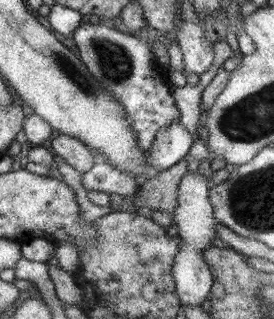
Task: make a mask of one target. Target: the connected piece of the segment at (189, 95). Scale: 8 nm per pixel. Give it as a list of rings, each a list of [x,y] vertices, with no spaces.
[[[186,84],[183,87],[176,87],[171,94],[179,110],[181,124],[195,136],[198,134],[201,115],[199,104],[204,89],[200,84],[196,86]]]

